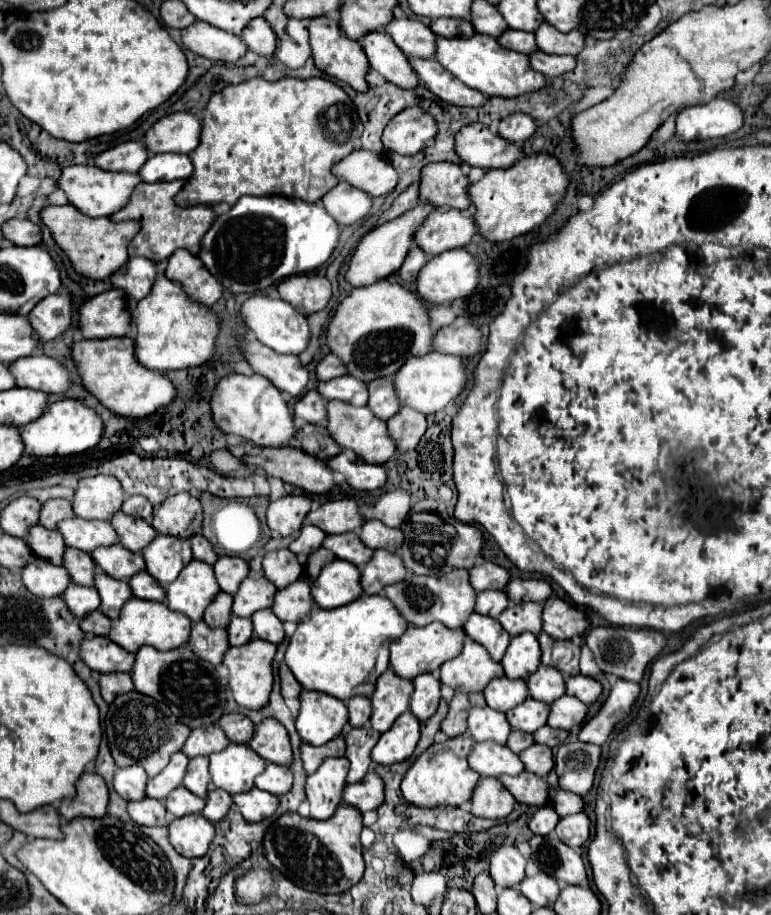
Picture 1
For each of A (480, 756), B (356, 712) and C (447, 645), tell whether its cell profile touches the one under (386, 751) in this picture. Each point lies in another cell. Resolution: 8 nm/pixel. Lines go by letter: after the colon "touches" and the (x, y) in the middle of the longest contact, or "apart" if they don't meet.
A: apart
B: apart
C: apart

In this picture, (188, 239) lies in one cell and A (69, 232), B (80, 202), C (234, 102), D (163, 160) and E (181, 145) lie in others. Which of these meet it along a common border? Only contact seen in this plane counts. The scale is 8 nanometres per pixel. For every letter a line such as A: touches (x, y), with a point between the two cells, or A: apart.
A: touches (134, 235)
B: touches (128, 200)
C: touches (189, 205)
D: touches (164, 180)
E: apart

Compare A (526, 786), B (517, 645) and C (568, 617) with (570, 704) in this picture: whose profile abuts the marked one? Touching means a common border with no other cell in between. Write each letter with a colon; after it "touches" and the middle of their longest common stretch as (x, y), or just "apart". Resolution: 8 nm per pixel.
A: apart
B: apart
C: apart

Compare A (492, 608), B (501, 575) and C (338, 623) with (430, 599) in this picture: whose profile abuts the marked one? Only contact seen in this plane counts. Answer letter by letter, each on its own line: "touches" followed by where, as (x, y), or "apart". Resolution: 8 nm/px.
A: touches (475, 602)
B: touches (471, 582)
C: touches (396, 608)

